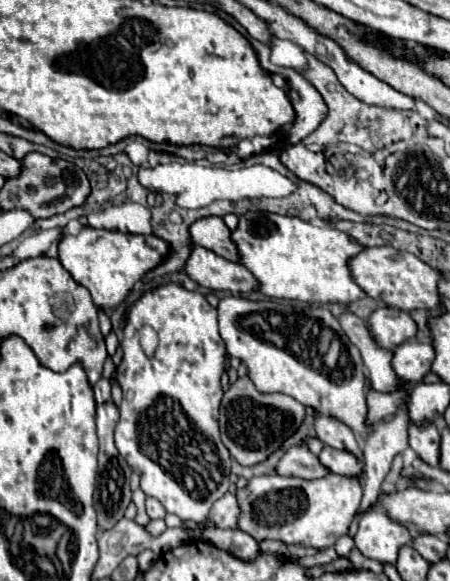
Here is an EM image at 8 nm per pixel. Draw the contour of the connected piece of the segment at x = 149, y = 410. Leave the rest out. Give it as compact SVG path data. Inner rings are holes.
M161 285L145 293L139 301L129 307L127 325L123 329L123 361L117 367L117 383L123 389L123 401L119 405L121 419L115 427L115 445L125 457L129 467L141 477L141 489L147 497L155 497L163 503L167 513L175 513L185 523L201 527L201 537L215 547L239 557L253 559L259 553L257 541L241 529L217 529L209 523L209 509L213 501L221 499L229 491L231 475L231 455L225 449L219 433L219 403L223 397L221 375L225 373L225 343L221 341L217 327L217 309L209 305L205 295L197 291L187 291L179 285ZM149 325L159 335L159 345L155 355L149 359L139 345L139 329Z

